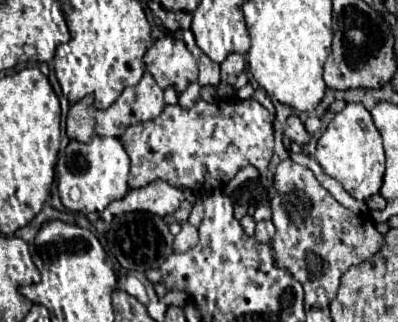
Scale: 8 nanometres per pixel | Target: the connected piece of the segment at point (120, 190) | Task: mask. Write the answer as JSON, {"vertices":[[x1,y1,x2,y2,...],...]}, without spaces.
{"vertices":[[93,135,89,143,71,141,67,149,60,150,55,167,56,183,61,203,79,213,103,211,111,201,125,197,129,191,127,177,129,177,129,155,125,153,121,141,117,137,101,137]]}

